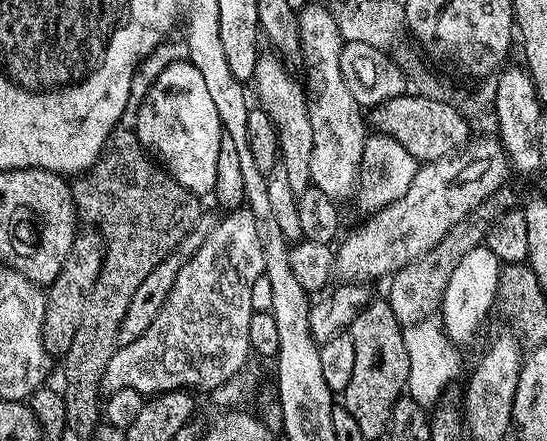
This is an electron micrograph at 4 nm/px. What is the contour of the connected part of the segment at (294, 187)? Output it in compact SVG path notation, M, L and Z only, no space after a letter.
M272 51L261 52L254 67L251 84L256 85L256 97L259 108L266 111L276 127L278 136L278 165L286 171L290 182L290 191L299 195L310 188L310 150L314 144L314 134L310 127L308 98L303 84L296 82L296 77L287 69L285 58Z

